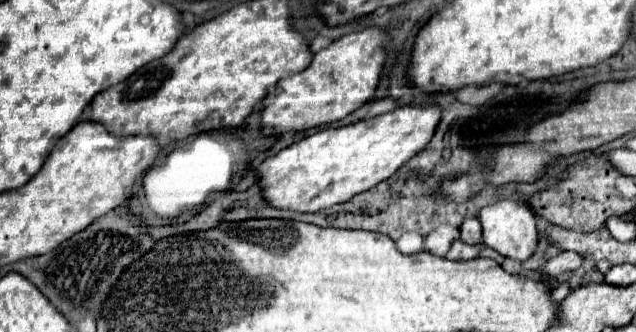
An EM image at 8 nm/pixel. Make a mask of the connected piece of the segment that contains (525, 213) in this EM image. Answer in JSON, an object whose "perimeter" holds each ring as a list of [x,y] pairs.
{"perimeter":[[[498,201],[498,203],[486,205],[480,211],[478,219],[482,223],[482,241],[486,247],[492,247],[500,255],[510,257],[510,259],[518,259],[518,261],[526,261],[534,253],[536,243],[538,243],[538,229],[536,229],[536,217],[526,203]]]}

